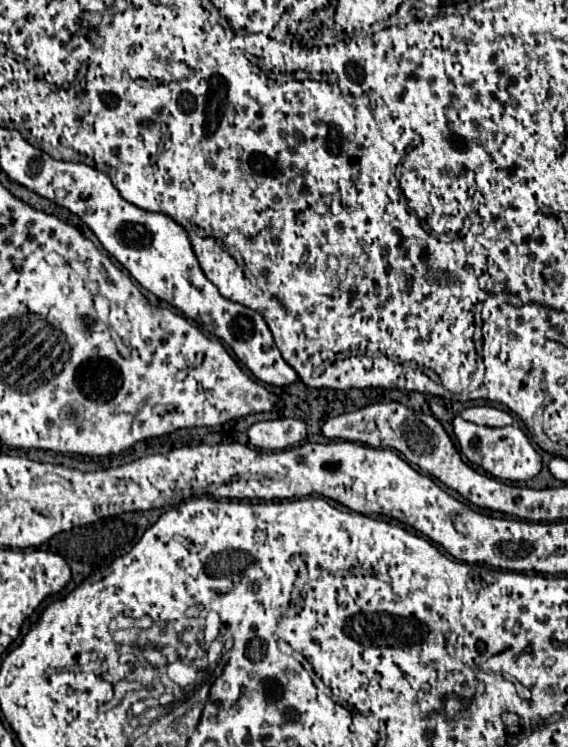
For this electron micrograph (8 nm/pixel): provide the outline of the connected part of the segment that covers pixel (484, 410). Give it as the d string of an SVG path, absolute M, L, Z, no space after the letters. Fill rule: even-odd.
M469 406L469 408L461 410L459 416L467 422L481 424L481 426L507 426L507 424L513 424L511 414L505 412L505 410L499 410L495 406Z

